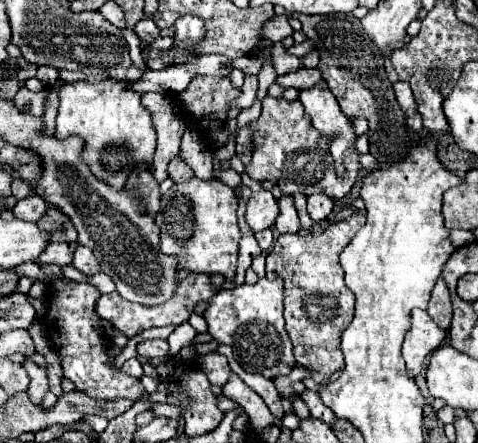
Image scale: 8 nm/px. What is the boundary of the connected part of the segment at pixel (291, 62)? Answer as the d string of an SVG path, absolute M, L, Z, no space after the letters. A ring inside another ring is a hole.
M282 42L274 44L274 48L272 48L272 62L274 62L274 68L276 68L278 74L288 74L288 72L296 72L296 70L304 68L302 66L302 58L284 54Z

